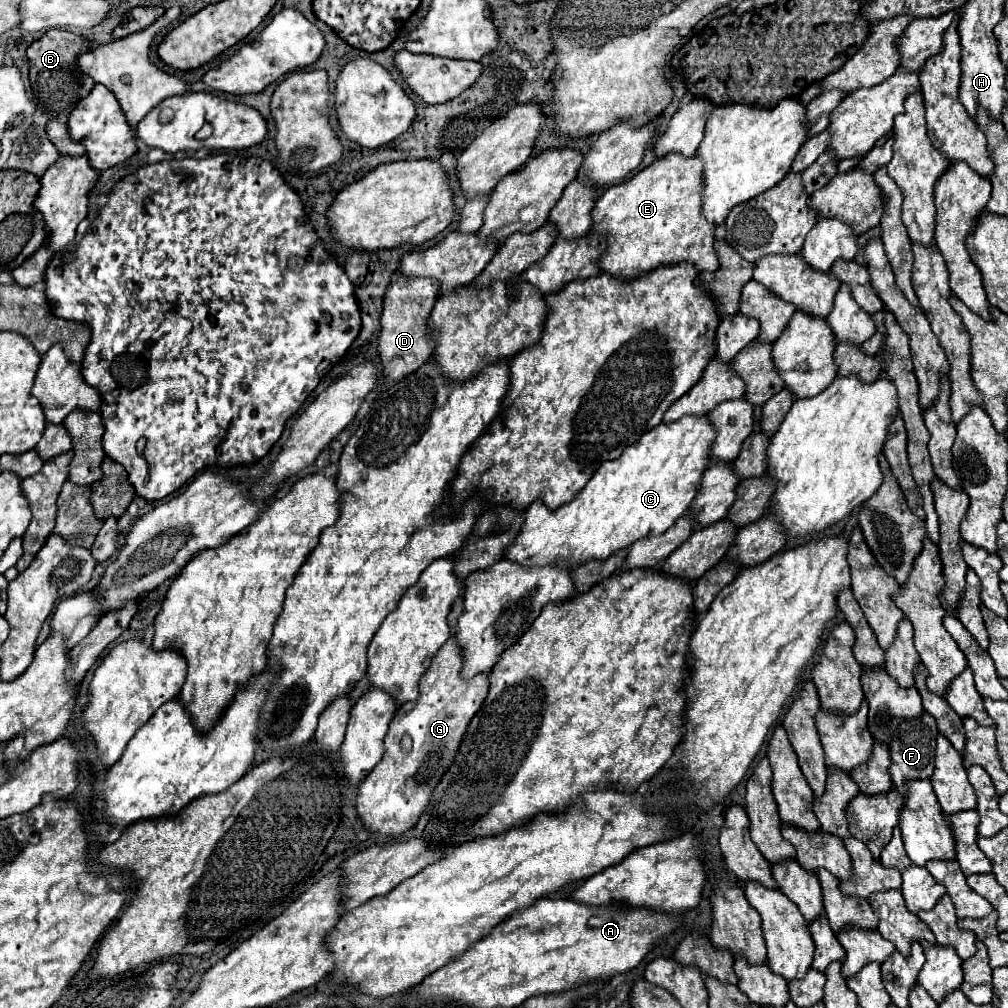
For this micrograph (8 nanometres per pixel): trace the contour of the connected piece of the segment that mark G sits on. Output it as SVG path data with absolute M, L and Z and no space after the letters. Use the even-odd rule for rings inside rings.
M451 636L435 654L429 670L421 676L419 698L397 708L385 736L385 756L359 786L357 814L365 830L381 832L385 836L401 836L417 824L421 812L429 806L433 786L437 786L441 774L445 774L453 762L457 746L465 734L465 726L477 708L481 708L489 690L487 674L465 680L461 678L461 664L461 650L457 640ZM403 734L413 738L413 750L409 754L403 754L399 746Z

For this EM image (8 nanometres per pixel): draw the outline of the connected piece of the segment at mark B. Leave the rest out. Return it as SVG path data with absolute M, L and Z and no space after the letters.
M49 30L43 38L39 38L27 48L29 82L31 82L33 96L43 112L65 118L71 114L73 106L91 92L91 88L95 86L93 78L81 74L75 64L77 56L81 52L87 52L89 48L91 46L83 36L75 36L73 32L65 32L65 30Z

